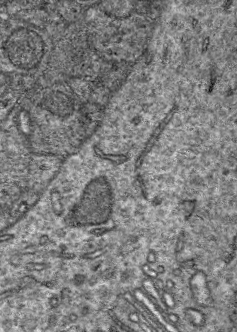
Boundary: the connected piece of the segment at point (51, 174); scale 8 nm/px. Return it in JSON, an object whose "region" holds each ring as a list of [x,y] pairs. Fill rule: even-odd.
{"region":[[[32,153],[27,181],[27,191],[41,193],[57,175],[63,158],[51,154]]]}

